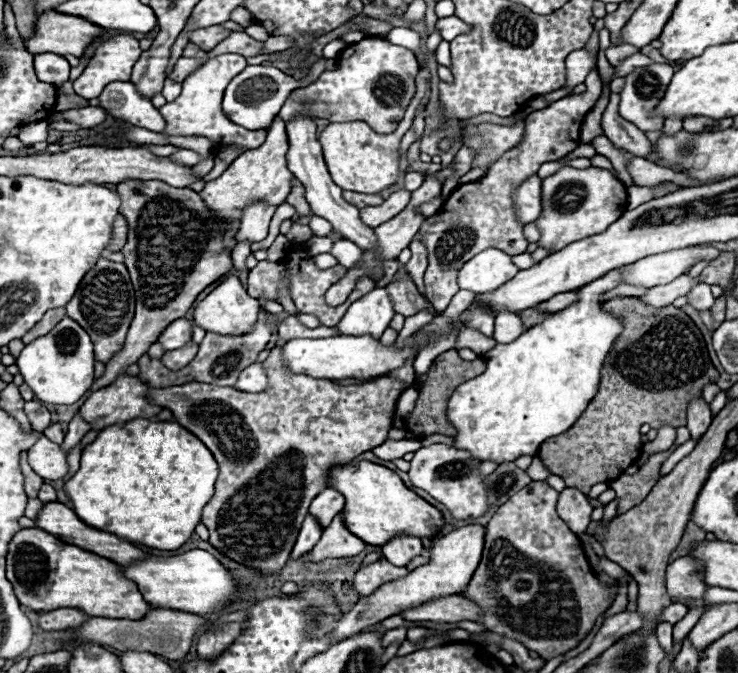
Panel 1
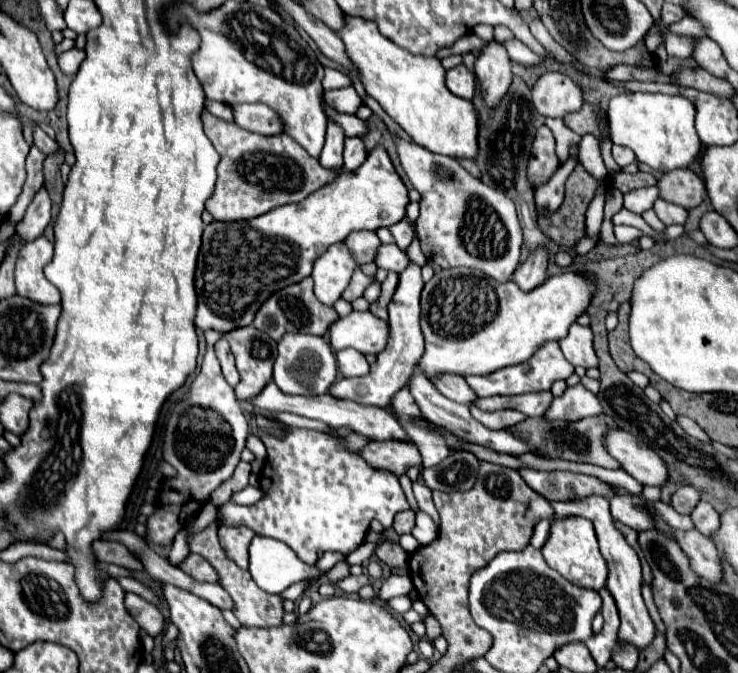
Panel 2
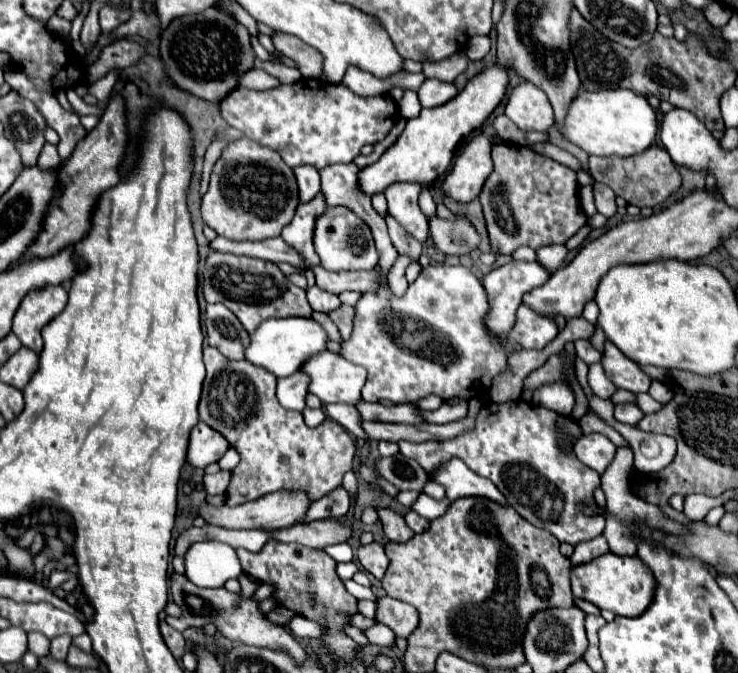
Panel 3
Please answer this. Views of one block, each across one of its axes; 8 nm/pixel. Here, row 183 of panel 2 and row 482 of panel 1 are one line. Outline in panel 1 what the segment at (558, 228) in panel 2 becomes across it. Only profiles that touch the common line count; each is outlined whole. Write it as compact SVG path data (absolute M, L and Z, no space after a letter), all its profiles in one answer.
M616 298L616 300L608 300L602 306L602 310L612 314L614 318L620 318L620 322L624 324L624 330L612 344L602 364L600 388L596 396L590 400L584 414L576 420L576 424L568 432L548 438L538 452L538 456L542 458L542 462L552 474L562 476L566 480L566 486L578 488L584 494L588 494L590 488L598 482L608 482L618 478L640 456L642 424L648 424L654 430L658 430L664 424L674 428L684 426L688 400L692 400L692 396L700 396L704 384L718 380L718 370L708 358L708 350L700 330L680 308L674 308L674 306L646 308L646 304L640 304L636 298Z

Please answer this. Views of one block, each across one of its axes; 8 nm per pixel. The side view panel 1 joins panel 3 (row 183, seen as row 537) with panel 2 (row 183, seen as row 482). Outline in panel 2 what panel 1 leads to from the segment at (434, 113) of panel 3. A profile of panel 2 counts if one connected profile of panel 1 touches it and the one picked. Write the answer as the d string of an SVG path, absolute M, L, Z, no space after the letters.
M376 146L358 170L342 170L334 182L310 194L300 204L280 206L244 222L208 224L196 268L196 326L224 334L252 324L260 304L272 292L310 276L314 260L328 246L344 242L354 230L378 230L400 222L406 216L408 202L408 190L394 170L386 148Z

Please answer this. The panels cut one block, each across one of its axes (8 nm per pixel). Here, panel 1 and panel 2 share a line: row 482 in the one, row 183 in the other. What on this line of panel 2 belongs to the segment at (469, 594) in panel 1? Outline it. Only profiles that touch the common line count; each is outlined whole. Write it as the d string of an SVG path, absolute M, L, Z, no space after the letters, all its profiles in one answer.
M542 126L534 136L530 158L528 158L528 180L532 188L536 190L538 186L546 184L554 176L558 166L560 160L554 152L554 136L546 126Z

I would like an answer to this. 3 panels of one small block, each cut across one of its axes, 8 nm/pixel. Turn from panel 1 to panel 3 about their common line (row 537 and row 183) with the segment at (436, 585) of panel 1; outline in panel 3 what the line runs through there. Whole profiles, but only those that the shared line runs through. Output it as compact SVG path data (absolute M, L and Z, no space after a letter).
M488 132L472 136L454 160L450 174L442 182L442 190L458 202L474 200L492 172L492 146Z

